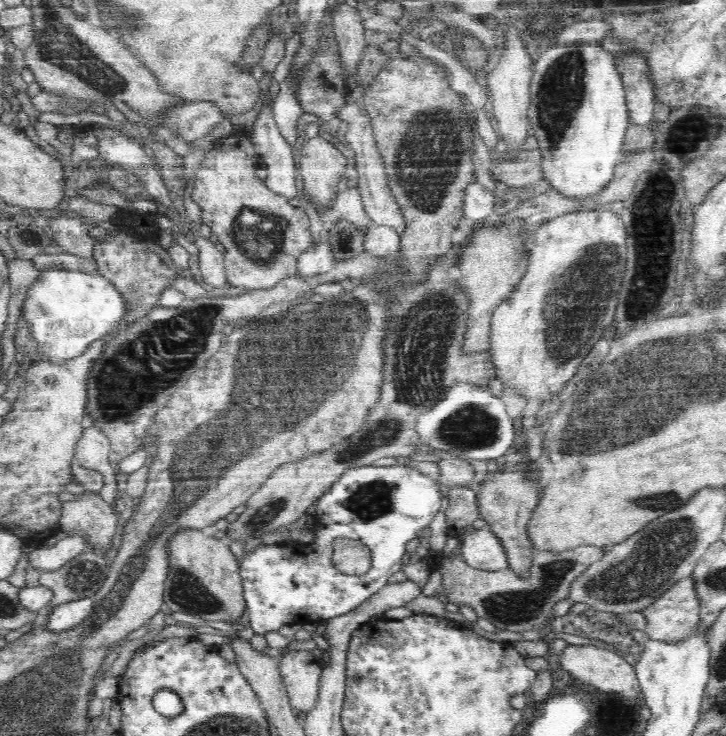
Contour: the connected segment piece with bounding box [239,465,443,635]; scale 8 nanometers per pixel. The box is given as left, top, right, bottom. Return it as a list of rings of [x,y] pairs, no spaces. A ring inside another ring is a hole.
[[[361,466],[351,468],[323,493],[311,508],[313,516],[312,531],[315,539],[312,543],[295,542],[281,545],[264,545],[260,543],[254,550],[245,551],[239,566],[239,575],[243,580],[243,597],[248,610],[248,618],[255,634],[278,631],[286,625],[307,622],[323,622],[336,616],[346,615],[355,610],[362,601],[378,592],[388,584],[391,576],[402,569],[402,556],[406,554],[406,543],[421,536],[422,530],[440,510],[442,487],[428,478],[418,469],[410,466],[396,468],[378,468],[378,466]],[[335,538],[349,538],[363,542],[371,550],[371,565],[360,576],[344,574],[332,564],[331,542]]]

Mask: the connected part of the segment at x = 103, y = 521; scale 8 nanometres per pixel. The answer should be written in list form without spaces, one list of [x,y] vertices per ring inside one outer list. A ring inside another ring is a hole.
[[[84,491],[75,501],[61,503],[60,530],[82,534],[102,554],[111,548],[116,522],[115,512],[99,493]]]

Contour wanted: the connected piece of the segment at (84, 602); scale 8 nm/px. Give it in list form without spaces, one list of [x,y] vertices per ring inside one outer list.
[[[93,597],[66,601],[56,605],[54,612],[44,622],[50,632],[62,632],[82,624],[94,610]]]

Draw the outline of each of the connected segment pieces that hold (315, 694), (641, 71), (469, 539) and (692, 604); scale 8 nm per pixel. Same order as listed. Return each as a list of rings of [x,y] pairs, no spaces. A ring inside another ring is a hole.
[[[292,650],[279,662],[279,672],[294,711],[308,712],[316,706],[320,698],[322,668],[308,650]]]
[[[632,51],[629,55],[622,55],[619,62],[623,64],[621,77],[625,88],[626,106],[630,111],[630,126],[633,128],[649,124],[652,120],[652,112],[654,112],[654,92],[652,81],[650,81],[650,69],[648,69],[650,65],[648,65],[646,57],[642,57],[636,51]]]
[[[483,524],[465,536],[462,556],[472,568],[489,571],[509,568],[505,548],[497,536]]]
[[[692,575],[677,580],[669,589],[665,589],[654,601],[643,609],[643,619],[646,620],[646,635],[650,640],[676,641],[686,638],[696,628],[699,621],[701,599],[697,595],[696,577]]]

